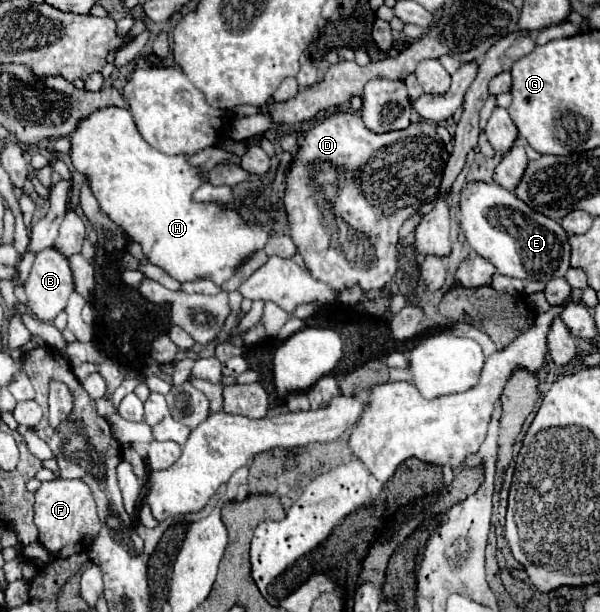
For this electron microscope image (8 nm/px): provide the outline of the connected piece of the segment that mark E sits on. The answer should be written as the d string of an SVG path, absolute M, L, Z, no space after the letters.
M472 181L468 183L460 193L460 227L466 237L466 243L486 261L490 261L500 275L516 277L516 279L534 279L548 283L550 279L564 277L570 269L570 245L566 231L556 223L554 219L540 215L532 211L524 201L520 201L516 195L506 191L500 185Z

